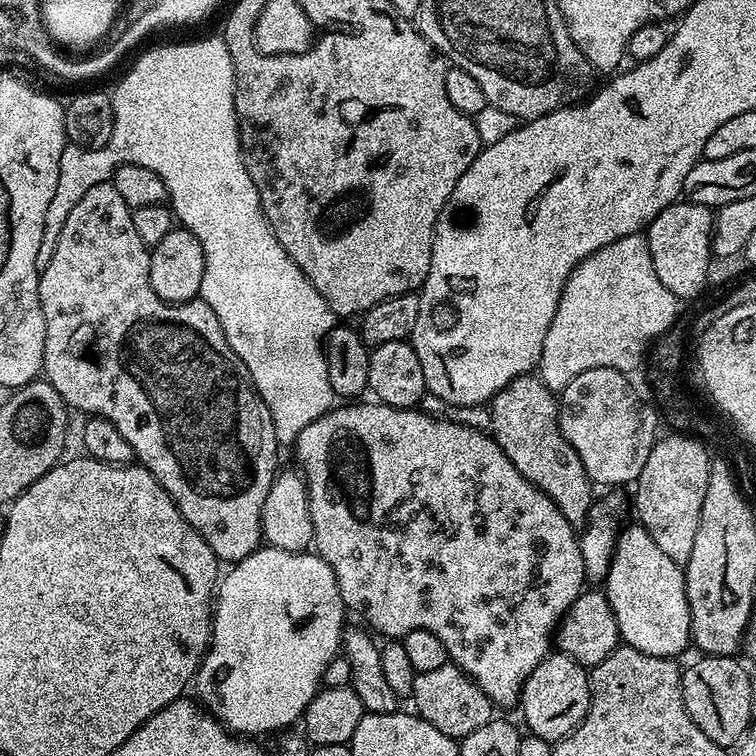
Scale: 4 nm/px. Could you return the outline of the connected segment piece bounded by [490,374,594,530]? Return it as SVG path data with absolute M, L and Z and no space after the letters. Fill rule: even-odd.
M539 375L516 376L492 397L491 435L514 462L514 466L538 490L545 492L558 506L562 518L576 530L583 529L594 503L594 485L582 466L582 458L560 432L560 406L557 393L548 389Z

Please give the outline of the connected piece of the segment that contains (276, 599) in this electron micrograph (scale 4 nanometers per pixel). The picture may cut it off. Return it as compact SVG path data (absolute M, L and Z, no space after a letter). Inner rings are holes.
M261 546L246 558L235 561L228 573L223 573L222 579L218 584L218 591L214 596L214 611L212 613L212 639L209 643L207 652L200 662L200 668L194 677L195 699L199 701L205 712L212 719L223 724L229 732L239 734L244 738L257 738L263 732L275 734L285 728L291 728L303 717L304 711L310 706L310 702L322 687L322 681L326 674L327 666L338 656L342 648L342 641L346 631L344 616L346 609L344 600L340 597L340 587L334 578L334 570L315 551L291 552L290 550L278 550Z

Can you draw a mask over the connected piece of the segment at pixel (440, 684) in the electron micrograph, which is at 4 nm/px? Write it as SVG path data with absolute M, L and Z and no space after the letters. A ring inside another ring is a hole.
M451 662L438 666L438 670L417 672L410 700L416 703L415 715L430 722L434 730L442 730L442 734L451 736L457 742L494 719L492 700L486 698L477 684L457 664Z

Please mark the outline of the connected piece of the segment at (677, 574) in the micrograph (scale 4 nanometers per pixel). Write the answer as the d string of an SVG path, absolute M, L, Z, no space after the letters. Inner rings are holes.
M632 522L629 528L621 527L616 537L616 546L612 549L612 561L608 563L606 577L606 595L620 639L642 654L679 657L684 647L689 647L692 639L690 630L690 606L686 598L684 568L670 562L654 538L638 522Z

